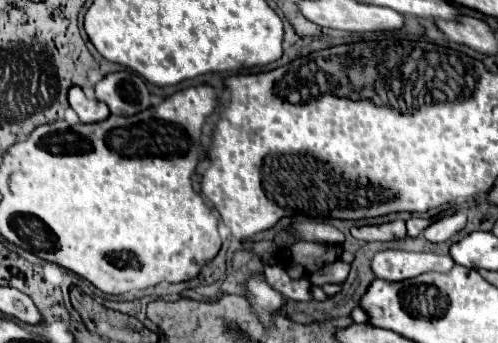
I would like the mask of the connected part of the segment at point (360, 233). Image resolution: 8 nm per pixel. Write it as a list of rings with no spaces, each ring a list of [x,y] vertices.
[[[393,220],[387,224],[371,224],[371,226],[361,226],[361,228],[351,228],[351,234],[357,240],[395,240],[395,238],[403,238],[407,234],[405,230],[405,222],[403,220]]]

